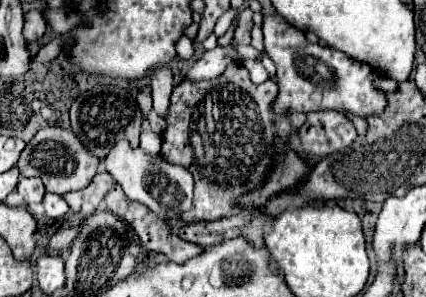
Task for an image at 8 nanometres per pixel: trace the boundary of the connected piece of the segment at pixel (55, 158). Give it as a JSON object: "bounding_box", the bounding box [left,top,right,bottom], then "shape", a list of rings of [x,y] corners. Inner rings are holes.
{"bounding_box":[16,127,98,195],"shape":[[[44,127],[24,147],[16,167],[24,177],[40,177],[48,193],[64,195],[68,191],[78,191],[88,187],[88,183],[96,175],[96,165],[98,165],[98,159],[92,157],[82,147],[82,143],[76,139],[72,131],[66,131],[62,127]]]}

